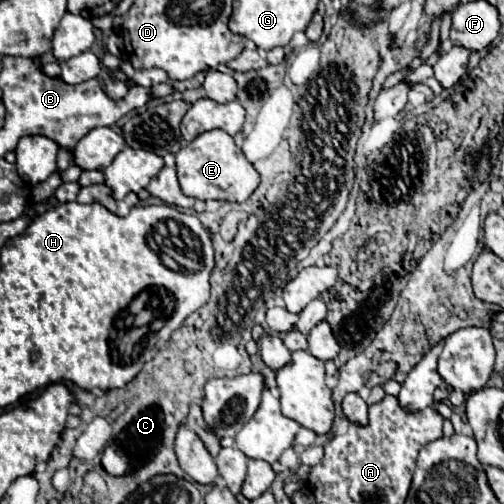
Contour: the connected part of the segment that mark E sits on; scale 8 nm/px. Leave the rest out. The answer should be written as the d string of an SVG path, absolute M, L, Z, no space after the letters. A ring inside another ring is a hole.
M209 130L199 134L175 154L175 160L181 190L191 198L243 202L259 186L257 170L247 162L243 152L235 146L233 138L223 130Z

